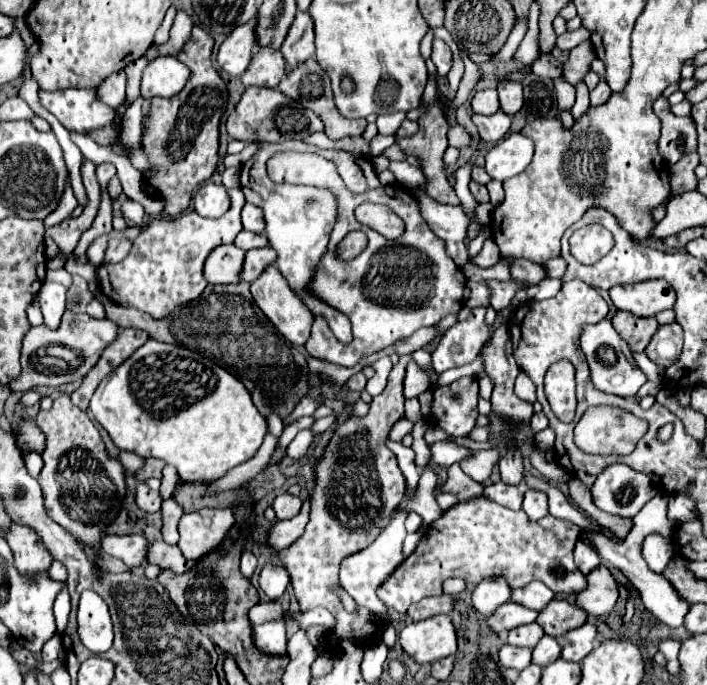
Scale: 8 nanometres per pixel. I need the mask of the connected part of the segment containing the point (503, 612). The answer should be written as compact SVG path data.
M507 601L503 607L499 607L491 617L489 617L489 627L499 633L499 631L511 631L519 625L533 623L537 619L537 611L531 611L519 603Z

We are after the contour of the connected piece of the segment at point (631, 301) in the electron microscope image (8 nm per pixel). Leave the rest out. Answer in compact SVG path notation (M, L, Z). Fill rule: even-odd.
M663 279L615 285L609 289L609 295L617 309L629 311L637 317L653 317L663 309L671 309L675 303L675 291Z

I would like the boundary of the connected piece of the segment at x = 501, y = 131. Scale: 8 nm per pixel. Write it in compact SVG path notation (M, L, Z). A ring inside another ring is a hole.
M497 111L495 115L489 115L489 117L475 113L473 123L477 125L479 137L485 143L497 143L507 135L507 131L511 127L511 117L507 113L503 113L503 111Z

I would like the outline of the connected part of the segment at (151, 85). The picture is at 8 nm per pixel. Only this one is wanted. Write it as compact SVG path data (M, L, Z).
M175 57L153 59L143 73L141 95L149 101L153 97L177 95L189 79L189 67Z

